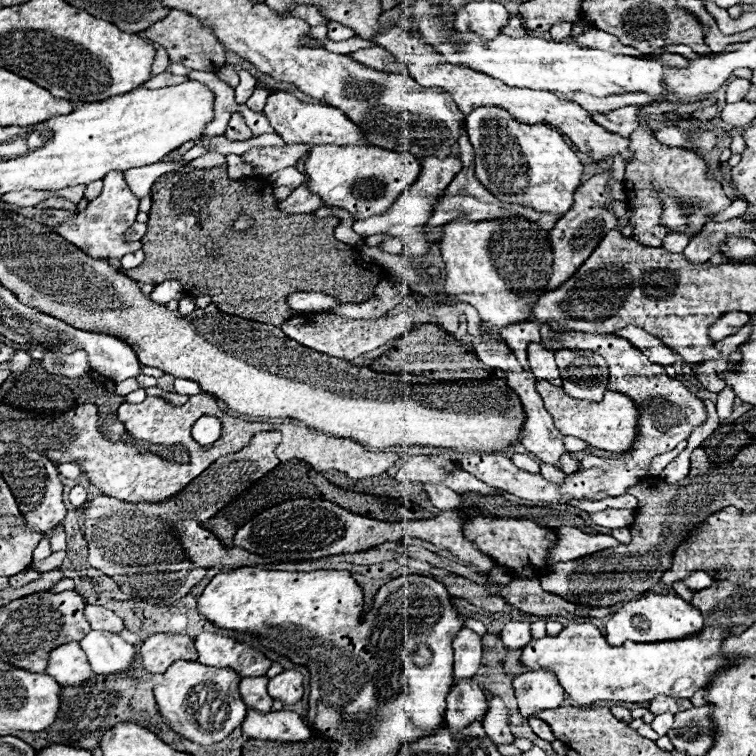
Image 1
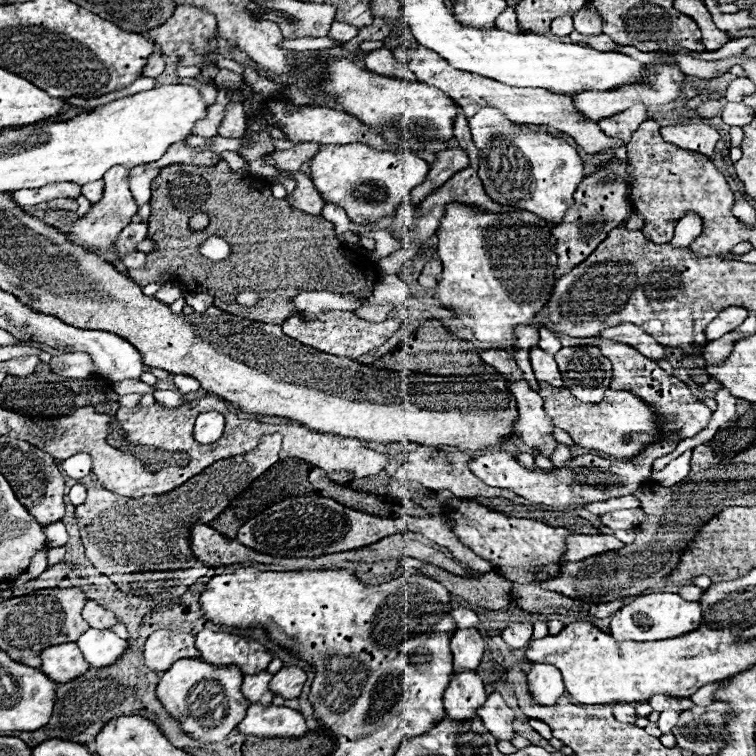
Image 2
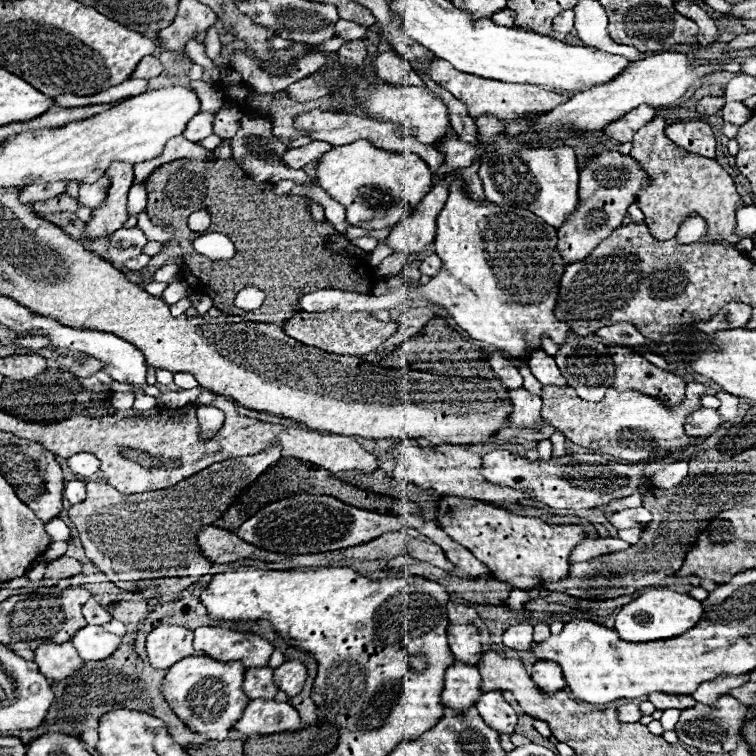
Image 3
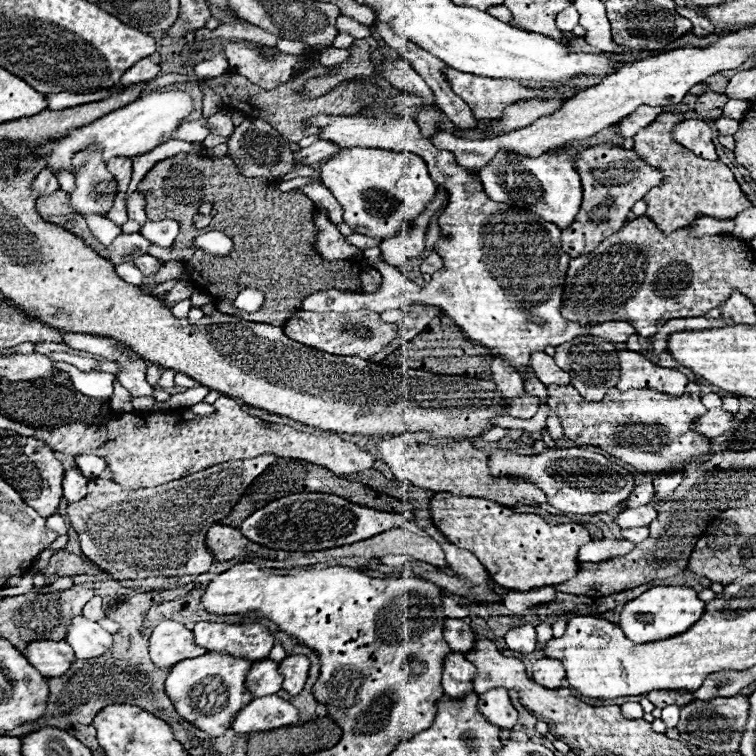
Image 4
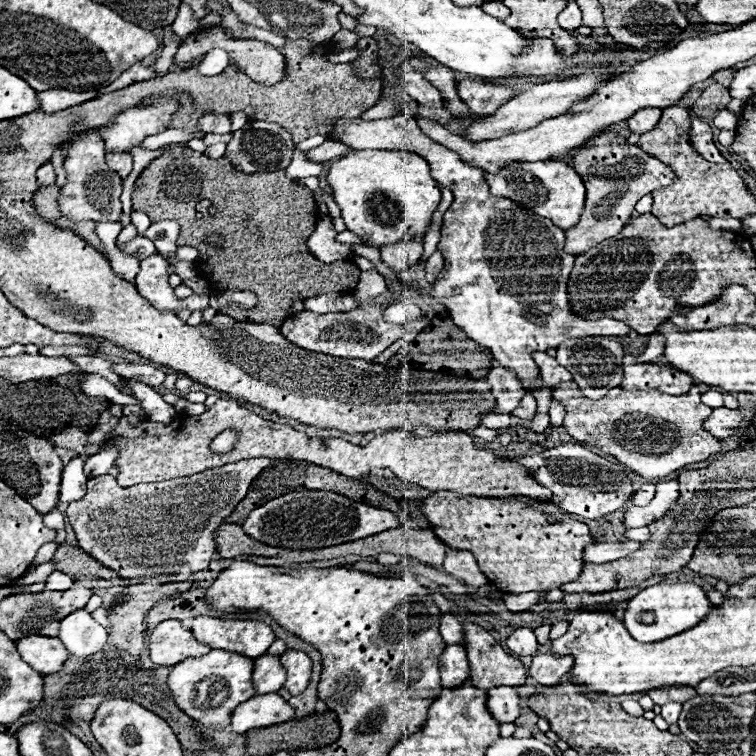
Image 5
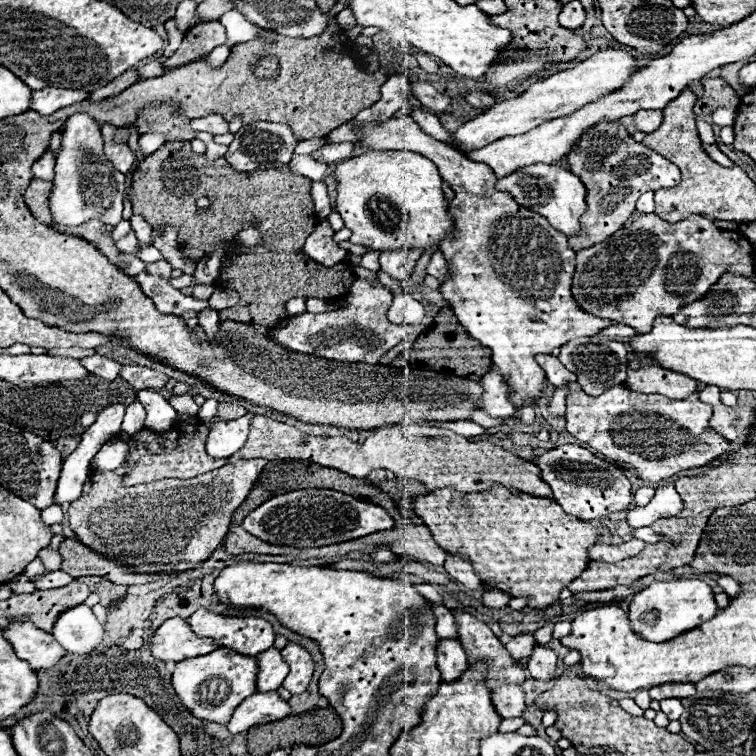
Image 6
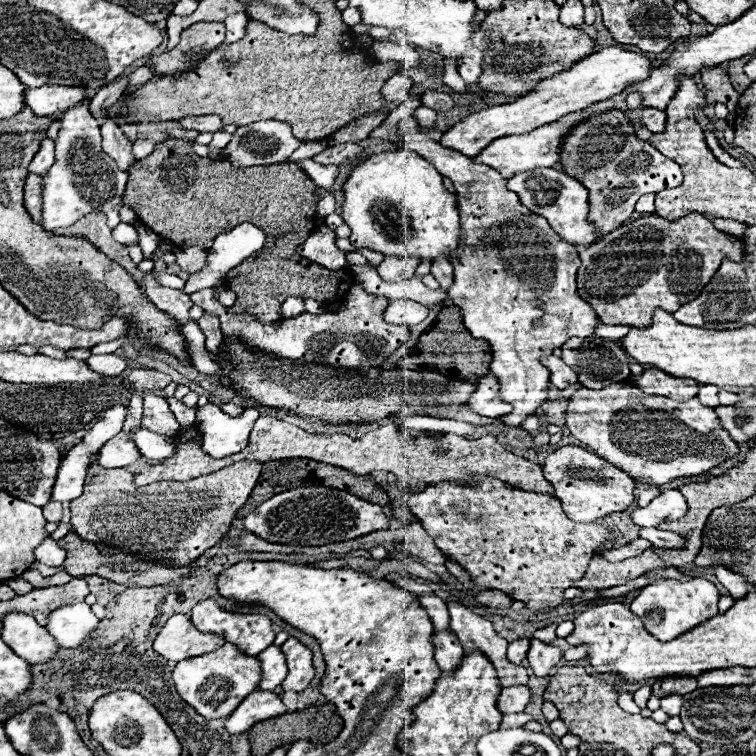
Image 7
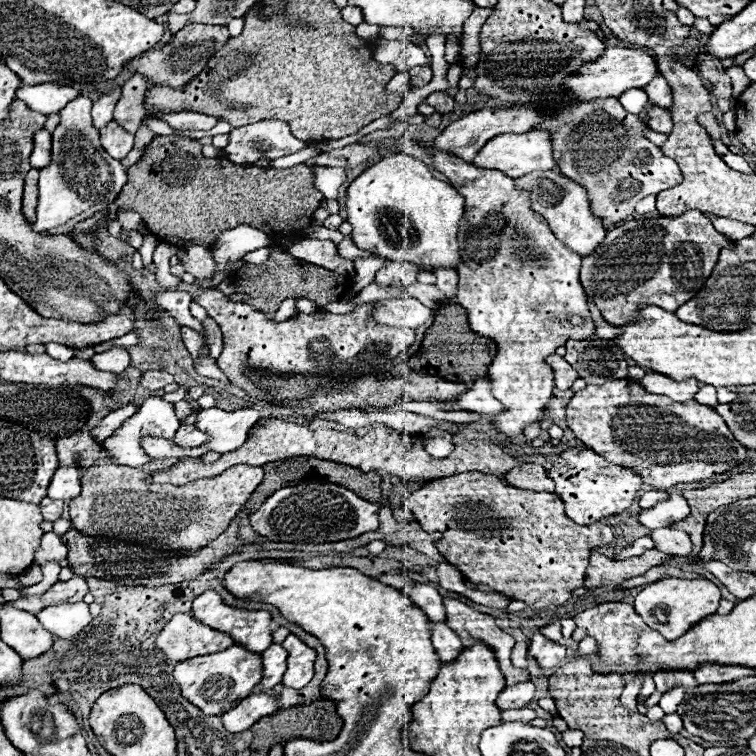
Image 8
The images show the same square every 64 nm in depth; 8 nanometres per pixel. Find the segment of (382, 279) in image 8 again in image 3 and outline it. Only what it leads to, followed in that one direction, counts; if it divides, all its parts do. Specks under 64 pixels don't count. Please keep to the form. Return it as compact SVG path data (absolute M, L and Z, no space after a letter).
M452 178L436 184L432 192L418 204L418 208L388 234L386 244L394 250L394 254L400 254L400 252L418 254L426 250L426 246L434 240L436 216L440 208L446 204L450 180Z

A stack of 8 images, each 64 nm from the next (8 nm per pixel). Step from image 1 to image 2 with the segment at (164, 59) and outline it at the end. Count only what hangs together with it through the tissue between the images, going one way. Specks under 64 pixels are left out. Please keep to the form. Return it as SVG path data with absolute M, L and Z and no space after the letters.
M156 52L156 54L152 54L152 56L148 58L142 76L146 76L146 78L156 78L156 76L160 76L162 72L164 72L164 60L162 60L162 54Z

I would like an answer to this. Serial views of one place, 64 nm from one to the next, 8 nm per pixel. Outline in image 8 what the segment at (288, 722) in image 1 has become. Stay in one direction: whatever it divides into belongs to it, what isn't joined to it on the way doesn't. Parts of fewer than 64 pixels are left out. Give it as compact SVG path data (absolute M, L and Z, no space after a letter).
M258 692L258 694L246 696L244 700L238 702L238 706L224 712L222 722L224 722L224 728L228 732L236 734L236 732L248 730L250 724L254 724L254 720L260 720L262 716L274 714L278 708L280 708L280 704L276 698L272 698L264 692Z

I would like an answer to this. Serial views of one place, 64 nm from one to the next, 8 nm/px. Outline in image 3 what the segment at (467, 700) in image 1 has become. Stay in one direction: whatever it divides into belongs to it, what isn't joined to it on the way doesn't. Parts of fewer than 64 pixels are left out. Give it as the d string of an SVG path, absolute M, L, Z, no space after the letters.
M454 660L448 666L446 676L444 676L442 704L456 712L466 712L472 704L478 702L480 696L482 696L482 692L480 692L478 668Z

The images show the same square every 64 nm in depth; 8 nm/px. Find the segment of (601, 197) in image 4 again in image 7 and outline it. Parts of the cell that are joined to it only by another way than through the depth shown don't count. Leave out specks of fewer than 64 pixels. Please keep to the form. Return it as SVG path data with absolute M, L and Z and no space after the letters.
M608 110L604 114L596 114L574 126L574 130L570 130L562 138L560 164L566 174L574 176L588 188L588 218L596 224L600 236L622 226L634 214L634 204L644 194L656 194L660 190L674 188L682 182L680 166L670 158L662 156L646 140L640 140L636 136L634 124L626 118L622 110Z

